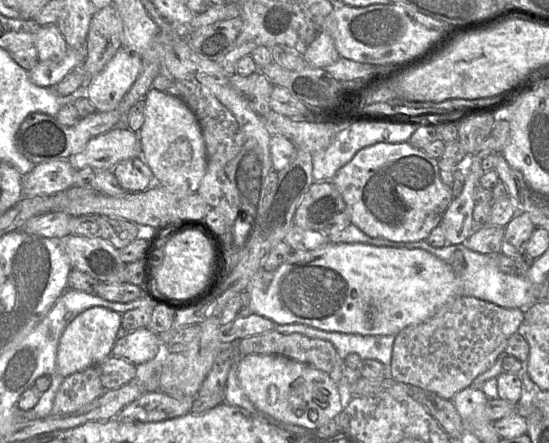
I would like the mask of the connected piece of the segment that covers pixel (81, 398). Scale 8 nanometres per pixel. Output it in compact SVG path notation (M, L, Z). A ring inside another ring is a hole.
M98 366L73 373L61 383L54 398L51 415L61 416L77 411L104 392Z

